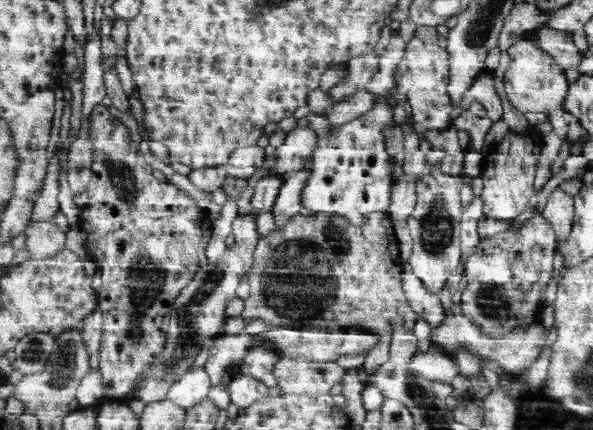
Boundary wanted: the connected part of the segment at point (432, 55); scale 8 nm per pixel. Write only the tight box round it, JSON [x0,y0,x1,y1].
[329,34,459,130]

